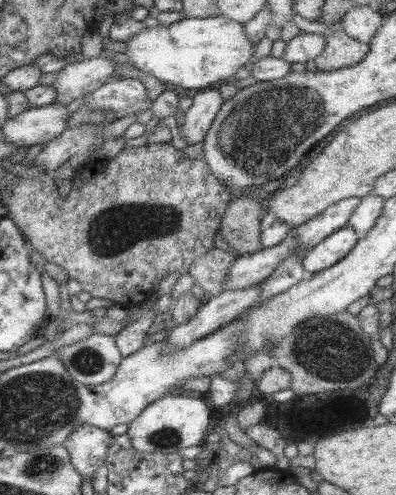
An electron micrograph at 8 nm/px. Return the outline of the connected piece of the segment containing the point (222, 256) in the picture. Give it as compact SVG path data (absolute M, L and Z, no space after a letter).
M214 248L190 264L187 273L194 278L196 285L200 285L204 291L215 296L222 292L226 274L236 258L237 256L233 253Z

